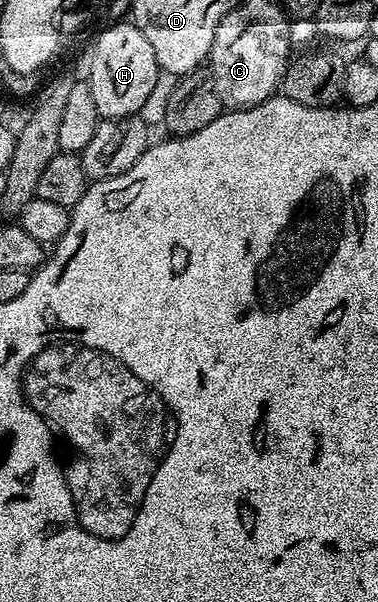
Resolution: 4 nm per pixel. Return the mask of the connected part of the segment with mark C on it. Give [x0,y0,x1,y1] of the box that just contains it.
[206,30,284,108]

